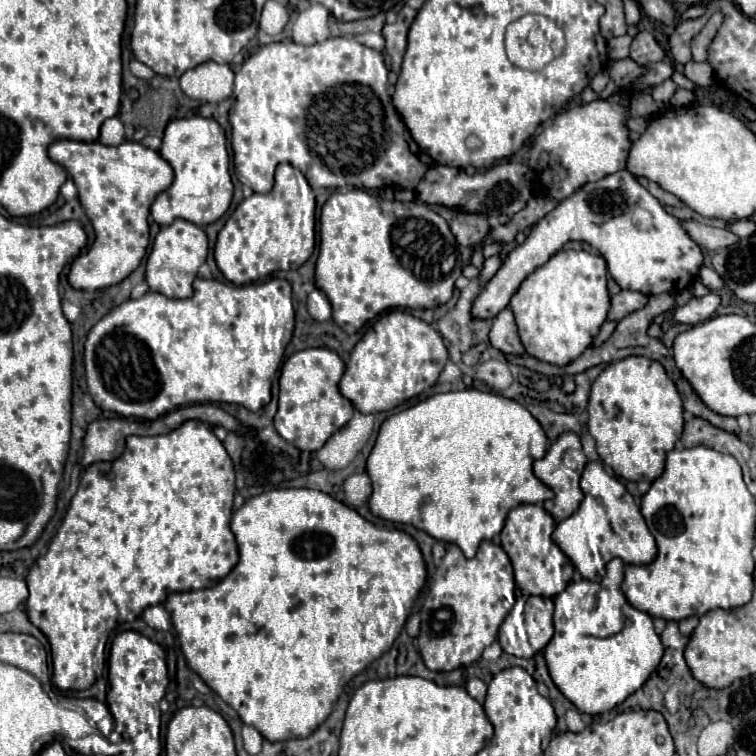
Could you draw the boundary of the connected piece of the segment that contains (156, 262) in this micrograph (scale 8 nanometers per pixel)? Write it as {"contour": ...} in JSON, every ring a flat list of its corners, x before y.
{"contour":[[176,220,170,226,164,226,152,246,152,252,146,262,146,282,150,290,160,292,168,298,190,298,192,282,198,274,198,268,206,262,208,254,208,236,202,226,196,226,186,220]]}

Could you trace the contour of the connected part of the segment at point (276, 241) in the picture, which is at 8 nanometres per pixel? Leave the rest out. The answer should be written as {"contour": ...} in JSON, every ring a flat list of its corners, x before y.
{"contour":[[278,164,276,184,268,194,252,194,242,200,218,234,214,258,232,284,258,282,272,272,300,268,314,252,316,242,316,198,298,168]]}

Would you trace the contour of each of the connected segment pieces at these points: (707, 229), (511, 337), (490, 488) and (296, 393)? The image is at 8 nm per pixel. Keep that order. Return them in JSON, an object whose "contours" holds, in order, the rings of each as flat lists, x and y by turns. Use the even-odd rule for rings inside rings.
{"contours":[[[686,220,682,222,686,232,698,242,700,248,708,248,708,250,718,250,718,248,728,248,734,244,734,238,738,240,738,236,734,236,730,232,730,228,714,228,714,226,706,226,694,220]],[[510,308,502,310,494,322,492,322,492,330,490,330,490,342,494,348,498,348,504,354,512,354,512,356,522,356,526,354,522,340,518,336,516,330,516,322,514,316,510,312]],[[476,388,434,394,382,422,366,464,374,488,370,510,378,518,412,524,436,540,454,542,466,558,472,558,482,540,500,534,512,508,554,498,554,492,532,472,532,462,546,454,546,444,538,420,516,400]],[[306,348,294,352,284,362,280,372,280,398,274,426,288,444,300,448,302,452,316,452,336,430,340,430,354,416,352,402,338,390,342,374,342,358,328,348]]]}

